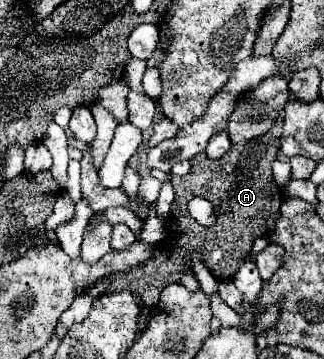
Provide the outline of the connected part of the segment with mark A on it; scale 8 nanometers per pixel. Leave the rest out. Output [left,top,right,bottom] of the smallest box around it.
[109,118,283,306]

